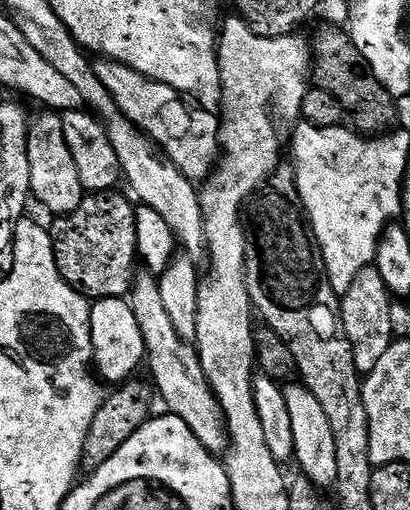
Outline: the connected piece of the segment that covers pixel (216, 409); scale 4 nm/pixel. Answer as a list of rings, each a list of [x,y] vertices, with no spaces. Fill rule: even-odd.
[[[142,273],[135,278],[133,287],[130,288],[128,302],[132,313],[136,313],[136,321],[140,321],[140,333],[144,333],[146,346],[146,359],[150,371],[154,374],[153,386],[156,388],[160,399],[167,403],[169,414],[180,417],[192,433],[212,453],[225,452],[228,446],[226,434],[226,421],[222,418],[222,410],[218,399],[212,393],[208,381],[204,377],[204,369],[198,360],[198,352],[189,343],[183,340],[172,329],[172,321],[160,297],[158,279],[149,273]]]

